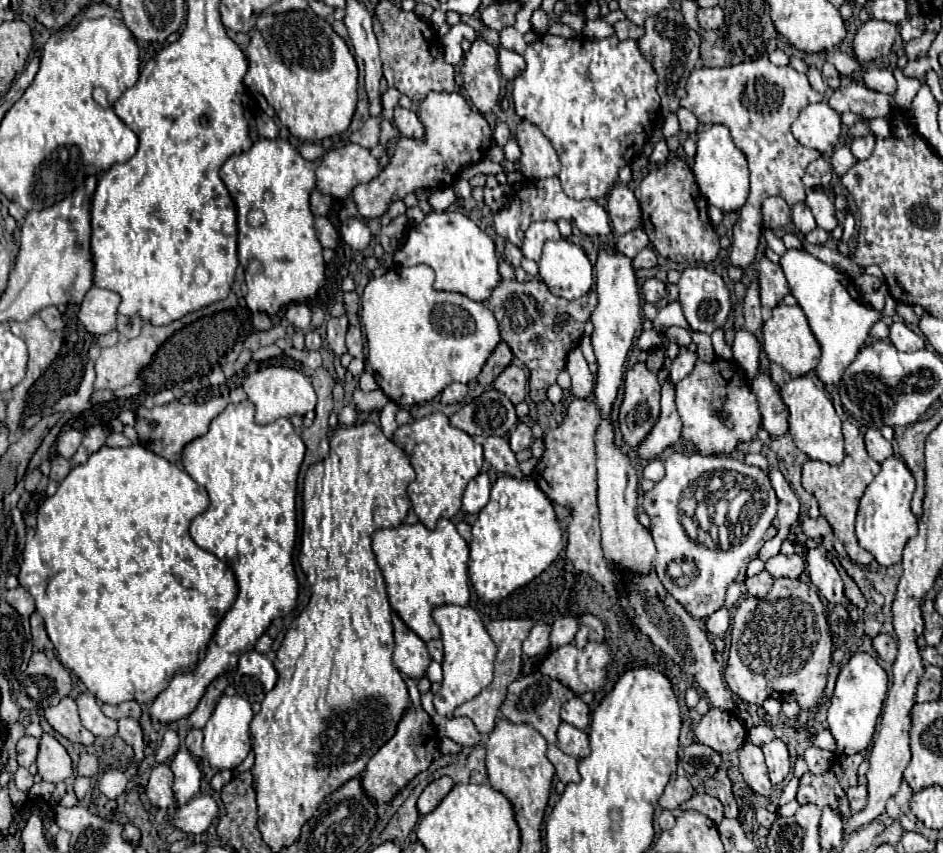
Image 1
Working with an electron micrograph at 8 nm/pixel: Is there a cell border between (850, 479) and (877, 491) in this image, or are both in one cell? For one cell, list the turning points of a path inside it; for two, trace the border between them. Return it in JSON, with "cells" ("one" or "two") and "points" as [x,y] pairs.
{"cells":"two","points":[[874,559],[869,551],[859,545],[855,537],[855,523],[861,497],[864,495],[865,489],[880,473],[880,464]]}

